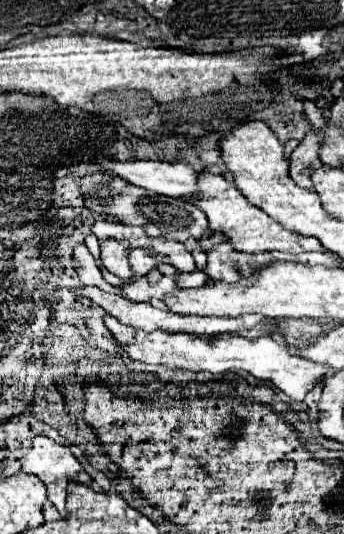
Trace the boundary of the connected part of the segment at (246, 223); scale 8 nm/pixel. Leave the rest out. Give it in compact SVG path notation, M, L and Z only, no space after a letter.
M200 170L200 200L188 200L188 202L196 204L200 210L204 210L208 224L214 228L212 232L224 234L234 250L252 252L252 254L270 252L270 250L280 250L280 252L288 252L288 254L302 254L302 252L310 252L310 250L324 252L324 246L320 244L320 240L316 240L312 236L310 238L300 236L298 232L292 232L288 228L284 228L282 224L278 224L276 220L272 220L264 210L250 204L236 190L236 186L232 182L228 182L222 174L212 174L208 170Z

